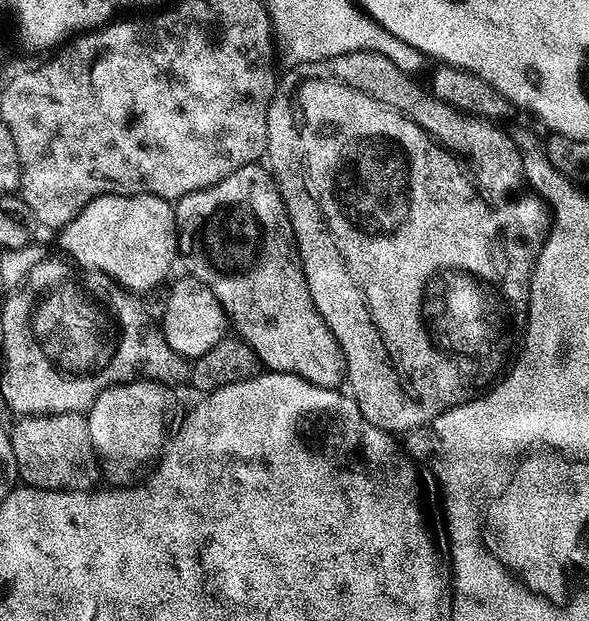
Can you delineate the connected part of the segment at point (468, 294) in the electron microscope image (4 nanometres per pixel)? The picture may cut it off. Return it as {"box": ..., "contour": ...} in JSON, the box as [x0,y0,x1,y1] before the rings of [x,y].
{"box":[265,51,551,435],"contour":[[[359,51],[358,53],[348,53],[347,55],[332,57],[326,61],[316,61],[315,63],[307,63],[306,65],[294,65],[288,71],[290,73],[282,72],[280,74],[275,95],[269,99],[269,110],[267,111],[267,147],[265,148],[267,165],[273,174],[273,180],[277,182],[277,189],[281,192],[285,210],[291,219],[291,227],[297,240],[297,253],[301,256],[303,275],[307,279],[307,287],[311,291],[311,299],[315,303],[315,307],[319,311],[323,323],[327,323],[331,335],[335,335],[335,339],[345,356],[345,375],[347,378],[348,392],[351,394],[353,400],[357,402],[359,411],[363,411],[363,415],[368,421],[375,423],[375,427],[379,427],[385,433],[405,435],[409,430],[419,428],[421,425],[430,424],[443,410],[450,409],[456,405],[462,405],[463,403],[472,401],[474,397],[481,396],[482,393],[486,392],[502,376],[503,370],[506,368],[507,362],[514,352],[515,342],[519,337],[519,330],[524,326],[529,316],[529,280],[533,274],[533,264],[537,261],[541,244],[545,242],[545,234],[551,224],[551,217],[540,197],[530,195],[528,192],[525,192],[526,194],[521,193],[521,185],[523,189],[523,182],[525,181],[521,153],[518,151],[512,136],[508,132],[504,133],[501,130],[504,128],[500,124],[487,121],[483,117],[468,117],[466,113],[459,113],[455,109],[447,107],[442,101],[436,101],[432,93],[426,91],[422,86],[421,90],[413,82],[414,78],[410,74],[399,71],[399,67],[395,67],[395,63],[391,63],[391,59],[383,59],[383,55],[379,55],[378,53]]]}

